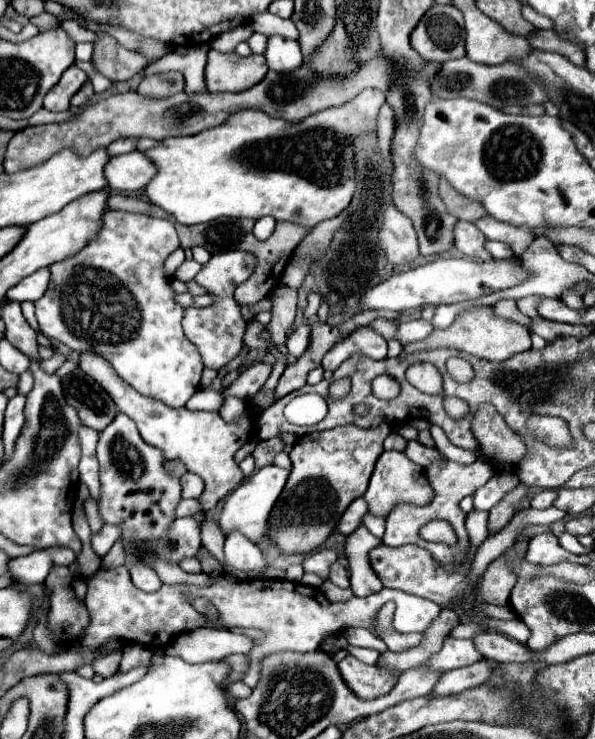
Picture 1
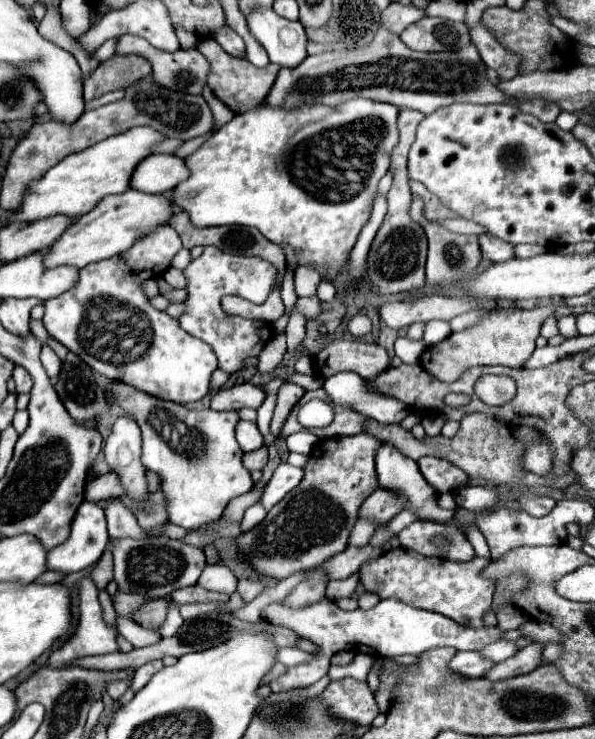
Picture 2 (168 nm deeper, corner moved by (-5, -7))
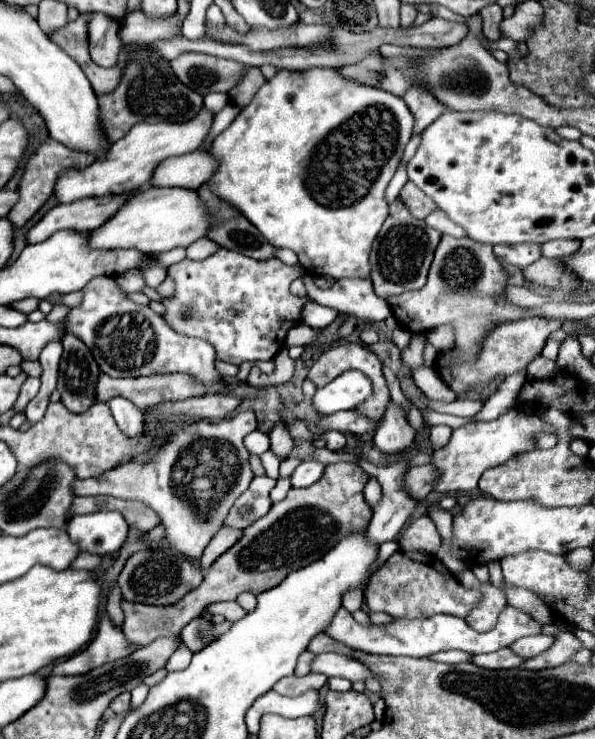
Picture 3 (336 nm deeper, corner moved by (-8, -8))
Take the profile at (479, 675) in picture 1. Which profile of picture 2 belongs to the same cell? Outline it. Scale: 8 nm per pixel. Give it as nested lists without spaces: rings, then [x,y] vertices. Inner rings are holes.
[[[540,642],[528,644],[516,656],[496,664],[486,674],[486,678],[490,678],[490,680],[504,680],[504,678],[512,678],[512,676],[518,676],[518,674],[528,674],[530,670],[538,668],[544,662],[542,660],[542,648],[544,648],[544,644],[540,644]]]

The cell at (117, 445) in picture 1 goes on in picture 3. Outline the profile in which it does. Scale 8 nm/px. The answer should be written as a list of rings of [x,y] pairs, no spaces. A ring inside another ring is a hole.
[[[115,397],[111,401],[107,401],[119,429],[127,435],[127,437],[137,437],[139,433],[143,433],[143,411],[135,405],[131,405],[127,399],[123,397]]]

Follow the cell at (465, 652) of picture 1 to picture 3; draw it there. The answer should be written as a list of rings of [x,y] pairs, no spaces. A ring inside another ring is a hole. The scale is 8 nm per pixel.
[[[529,635],[529,637],[521,637],[511,645],[511,651],[523,659],[535,657],[539,653],[543,653],[545,649],[549,649],[553,643],[553,635]]]

